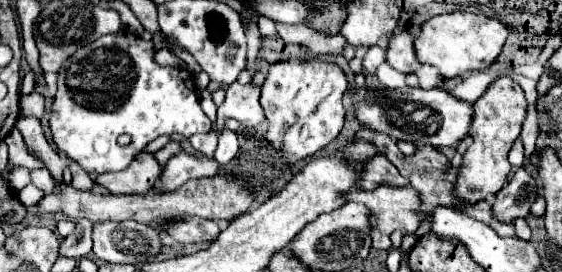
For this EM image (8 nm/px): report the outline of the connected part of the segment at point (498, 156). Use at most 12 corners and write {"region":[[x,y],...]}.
{"region":[[502,75],[472,105],[472,145],[456,195],[488,199],[510,173],[526,115],[524,91]]}

